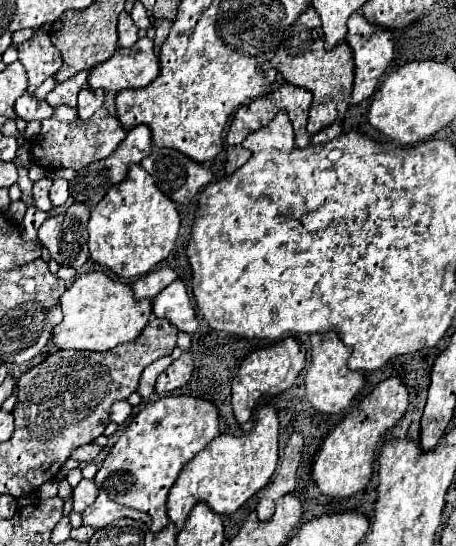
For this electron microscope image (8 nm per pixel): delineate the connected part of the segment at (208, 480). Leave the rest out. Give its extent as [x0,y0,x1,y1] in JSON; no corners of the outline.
[168,404,280,528]

